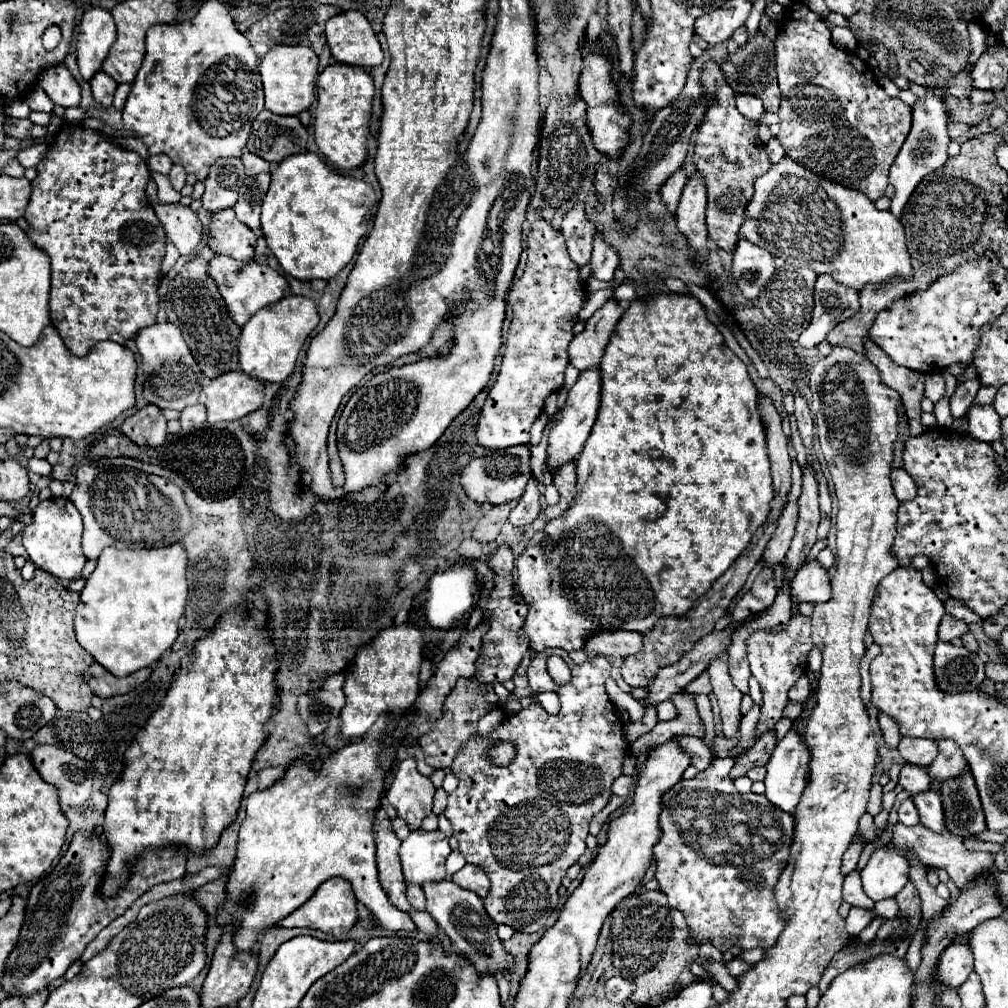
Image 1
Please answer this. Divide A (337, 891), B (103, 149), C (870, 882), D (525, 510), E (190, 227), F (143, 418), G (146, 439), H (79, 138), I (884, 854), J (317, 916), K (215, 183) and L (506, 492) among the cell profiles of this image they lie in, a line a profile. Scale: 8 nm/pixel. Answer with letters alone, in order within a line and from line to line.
A J
B H
C I
D
E
F G
K
L

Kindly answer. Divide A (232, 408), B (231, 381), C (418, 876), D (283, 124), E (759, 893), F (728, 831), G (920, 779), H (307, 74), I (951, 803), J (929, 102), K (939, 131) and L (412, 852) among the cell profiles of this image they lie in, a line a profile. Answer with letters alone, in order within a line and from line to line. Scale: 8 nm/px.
A B
C L
D
E F
G
H
I
J K

